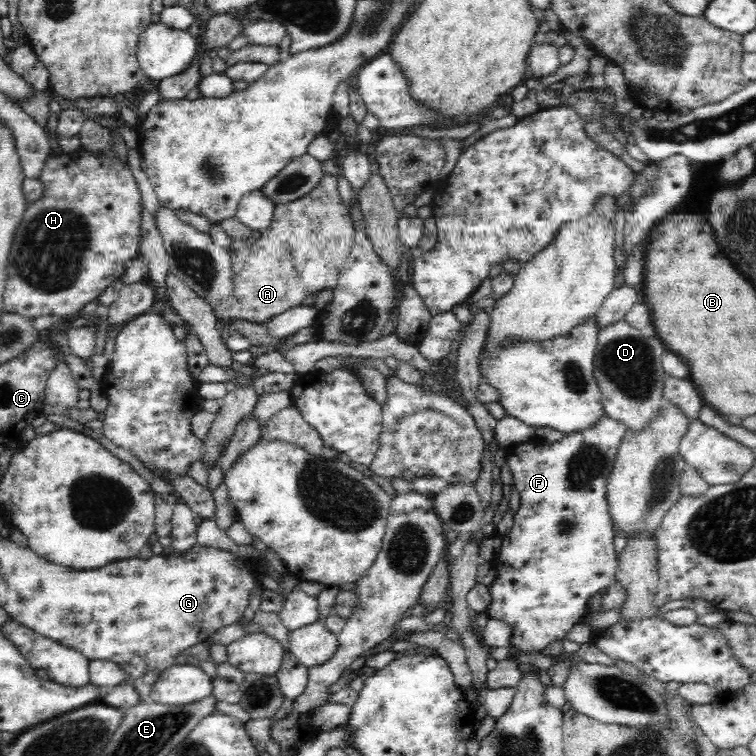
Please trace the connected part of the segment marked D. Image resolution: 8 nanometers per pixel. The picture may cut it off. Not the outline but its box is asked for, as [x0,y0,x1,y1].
[594,319,665,431]

